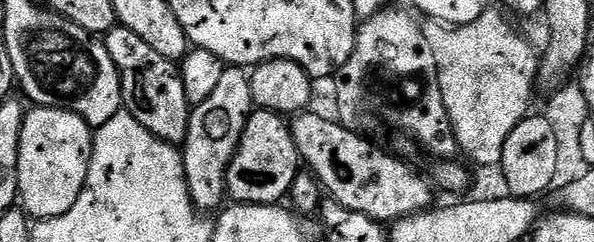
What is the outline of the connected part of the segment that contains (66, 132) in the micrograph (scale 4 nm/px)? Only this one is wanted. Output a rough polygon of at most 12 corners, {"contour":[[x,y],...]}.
{"contour":[[33,107],[19,139],[17,191],[30,218],[71,211],[94,130]]}

